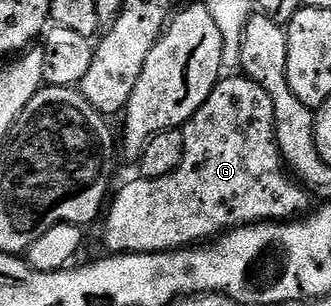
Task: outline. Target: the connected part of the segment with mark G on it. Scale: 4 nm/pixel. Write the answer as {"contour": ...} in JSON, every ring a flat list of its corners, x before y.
{"contour":[[245,75,223,76,219,80,217,87,212,91,212,95,208,95,208,99,204,99,204,103,198,108,196,115,192,115,192,119,186,121,181,131,184,135,184,159,180,159,180,167,176,167,176,171,172,171,160,179,142,177,137,179,138,181,130,181,118,194,116,194,117,192,113,194,112,200,104,213,104,218,106,217,106,245,110,248,107,250,111,254,168,253,175,249,185,249,199,243,209,242,211,239,217,239,222,234,229,233,232,229,238,229,241,225,256,225,260,221,289,221,298,219,311,208,311,194,284,168,282,153,278,150,278,137,274,133,274,104,270,98,270,92,266,90,263,82,253,81]]}

